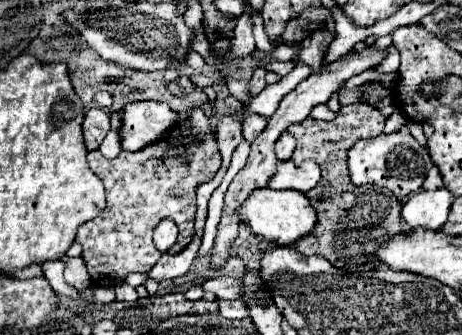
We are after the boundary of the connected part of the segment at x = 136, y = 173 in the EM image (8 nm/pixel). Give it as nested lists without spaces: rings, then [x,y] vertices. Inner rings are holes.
[[[192,109],[186,115],[186,119],[180,121],[180,125],[166,139],[162,139],[142,151],[136,151],[136,153],[122,151],[116,159],[106,159],[100,151],[90,151],[88,165],[102,179],[102,183],[106,187],[108,205],[102,211],[102,215],[98,215],[96,219],[78,227],[76,241],[82,245],[82,259],[86,261],[86,267],[88,267],[88,273],[90,273],[90,279],[94,281],[94,285],[114,287],[114,285],[120,285],[128,273],[148,273],[158,263],[162,253],[154,247],[152,233],[162,219],[172,219],[180,231],[178,241],[168,249],[168,253],[176,255],[182,249],[186,249],[186,245],[192,241],[192,235],[194,235],[196,187],[214,179],[216,171],[222,165],[222,159],[220,159],[216,137],[210,131],[210,123],[208,123],[204,111]]]

